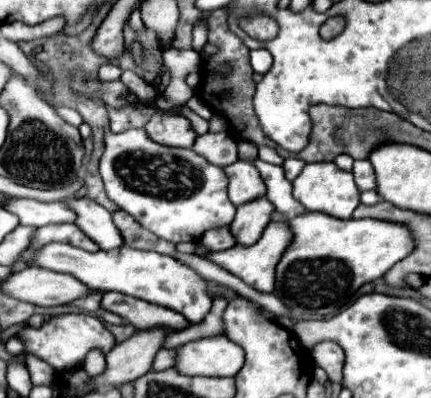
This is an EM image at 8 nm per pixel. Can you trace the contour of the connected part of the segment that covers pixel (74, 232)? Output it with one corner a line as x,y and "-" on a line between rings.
63,223
63,225
45,225
41,229
35,231
33,235
33,241
31,241
31,247
23,251
23,261
29,261
29,255
33,249
39,249
51,241
61,241
61,243
69,243
69,245
75,245
75,247
81,247
85,251
97,251
99,245
93,243
77,225
69,225
69,223

